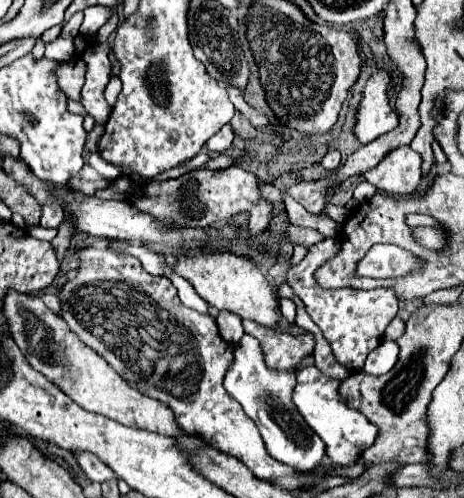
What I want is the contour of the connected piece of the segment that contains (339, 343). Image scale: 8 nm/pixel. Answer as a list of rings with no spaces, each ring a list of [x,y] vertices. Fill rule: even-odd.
[[[325,238],[325,241],[309,247],[305,259],[289,269],[285,283],[303,301],[305,311],[313,323],[323,331],[329,341],[335,359],[351,373],[363,367],[367,355],[381,343],[383,333],[391,319],[397,315],[397,295],[391,287],[377,287],[371,291],[357,289],[323,289],[315,281],[315,271],[339,251],[339,239]]]

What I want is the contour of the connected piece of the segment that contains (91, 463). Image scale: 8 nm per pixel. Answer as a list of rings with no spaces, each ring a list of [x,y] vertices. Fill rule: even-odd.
[[[71,451],[77,459],[77,465],[85,471],[89,481],[109,481],[109,477],[115,477],[115,473],[111,469],[107,469],[107,465],[103,461],[99,461],[95,455],[91,453],[83,453],[83,451]]]

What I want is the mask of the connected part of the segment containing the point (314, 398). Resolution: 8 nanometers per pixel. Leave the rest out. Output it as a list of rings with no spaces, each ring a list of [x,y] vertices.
[[[305,365],[297,371],[297,387],[293,393],[293,401],[299,413],[309,423],[309,427],[327,445],[325,455],[329,457],[329,461],[337,467],[349,467],[357,463],[361,453],[375,443],[379,429],[371,421],[367,421],[367,417],[361,411],[347,407],[345,399],[339,393],[339,385],[341,385],[341,379],[327,377],[315,365]]]

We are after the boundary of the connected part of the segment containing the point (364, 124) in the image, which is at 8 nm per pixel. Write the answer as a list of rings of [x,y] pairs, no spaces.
[[[377,70],[371,74],[363,87],[363,99],[357,109],[353,133],[361,145],[375,141],[379,135],[393,131],[399,125],[399,115],[389,107],[387,85],[390,76]]]

